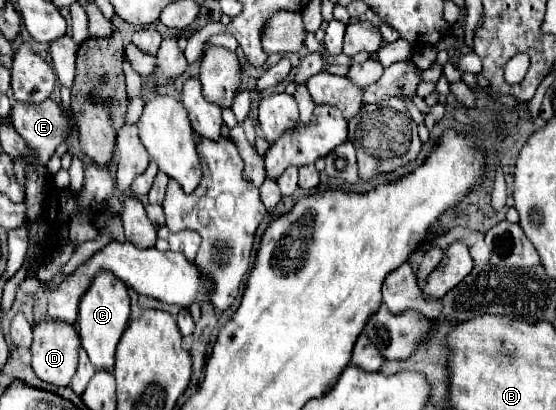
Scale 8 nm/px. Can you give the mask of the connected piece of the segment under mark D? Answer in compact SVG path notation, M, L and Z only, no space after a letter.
M49 318L45 322L39 322L37 326L33 326L33 344L31 344L35 374L47 384L53 384L59 388L69 388L71 378L77 372L79 348L81 348L81 340L79 340L79 332L75 326L57 322L57 320L49 320Z

